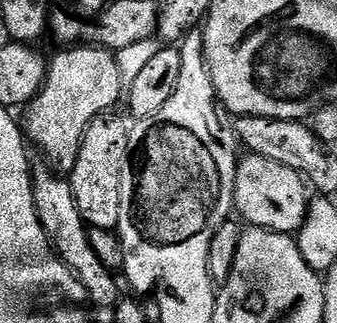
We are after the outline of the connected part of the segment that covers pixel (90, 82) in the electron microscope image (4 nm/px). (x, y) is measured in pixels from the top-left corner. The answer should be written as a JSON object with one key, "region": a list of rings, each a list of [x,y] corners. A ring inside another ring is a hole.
{"region":[[[74,45],[69,49],[62,49],[55,59],[49,60],[46,68],[46,84],[40,93],[25,108],[26,123],[24,119],[24,134],[31,144],[34,143],[42,150],[47,164],[59,173],[68,173],[76,165],[78,150],[82,144],[84,133],[90,122],[103,113],[109,112],[118,103],[118,98],[124,95],[124,79],[122,71],[118,68],[115,52],[107,51],[104,47],[93,45]]]}

